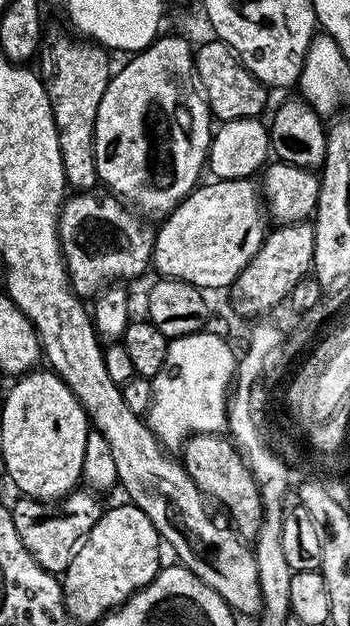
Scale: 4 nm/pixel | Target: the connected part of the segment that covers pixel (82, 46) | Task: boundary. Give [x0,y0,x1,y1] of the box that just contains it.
[46,37,113,191]

